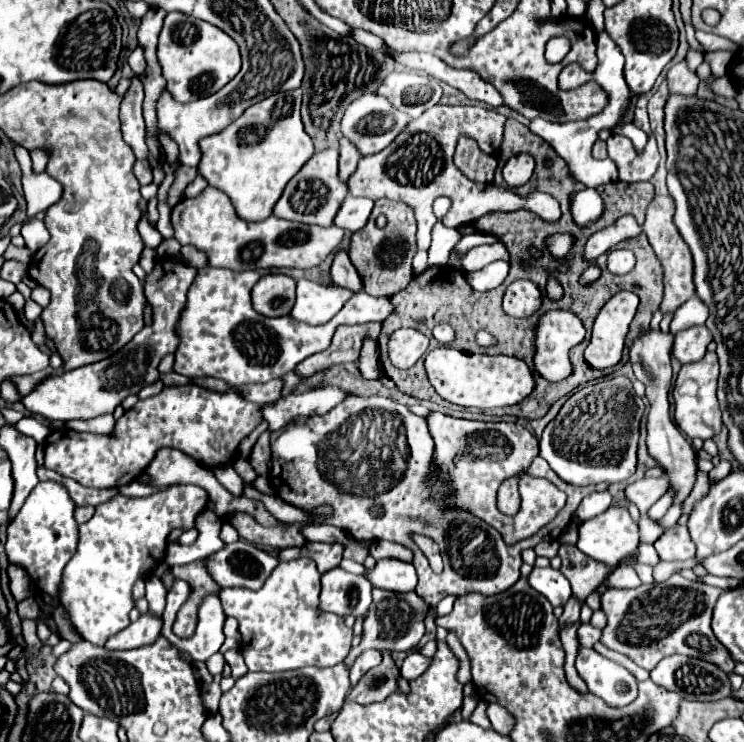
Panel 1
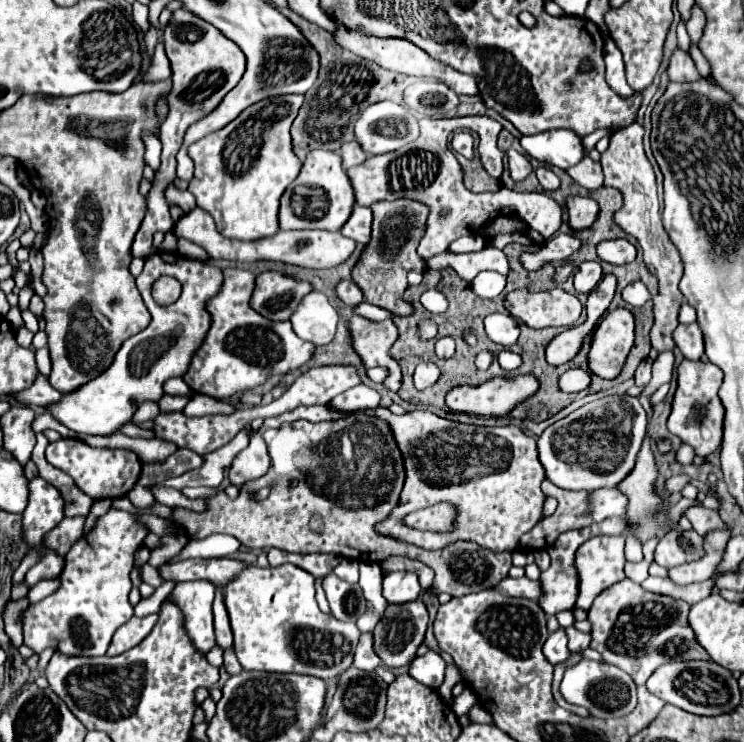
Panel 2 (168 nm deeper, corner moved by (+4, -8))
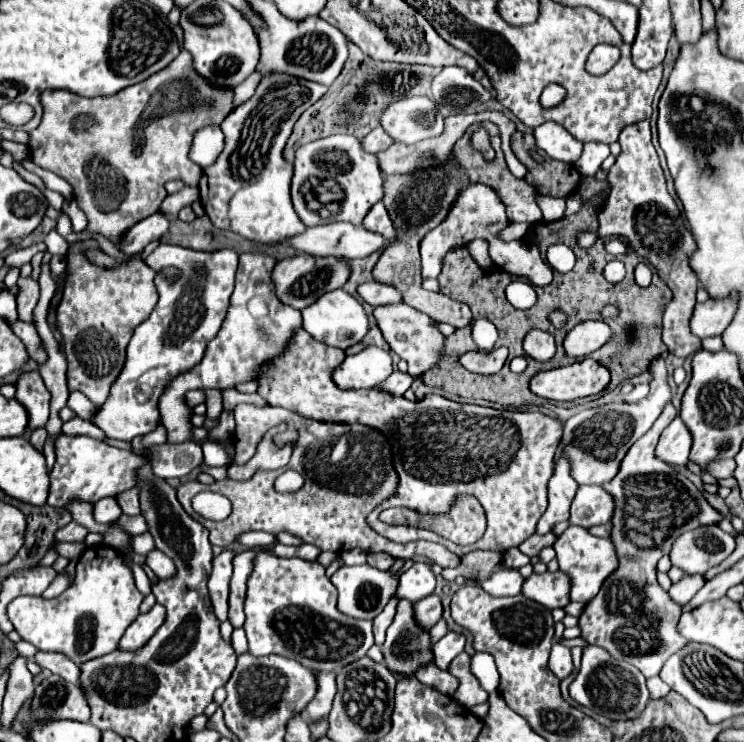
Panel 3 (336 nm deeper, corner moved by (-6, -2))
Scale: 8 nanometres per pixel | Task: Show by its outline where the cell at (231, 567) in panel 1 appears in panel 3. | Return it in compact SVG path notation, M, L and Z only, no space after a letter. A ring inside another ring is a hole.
M154 548L154 550L150 550L146 554L146 558L148 558L148 566L152 568L152 572L158 578L170 578L170 576L174 576L174 572L176 572L174 570L174 562L162 550Z

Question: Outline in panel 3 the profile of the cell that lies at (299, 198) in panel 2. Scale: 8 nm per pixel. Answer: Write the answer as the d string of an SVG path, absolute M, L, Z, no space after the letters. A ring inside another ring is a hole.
M336 134L296 150L292 204L306 226L346 220L360 226L368 210L384 196L384 174L376 162L376 154L364 152L358 138Z

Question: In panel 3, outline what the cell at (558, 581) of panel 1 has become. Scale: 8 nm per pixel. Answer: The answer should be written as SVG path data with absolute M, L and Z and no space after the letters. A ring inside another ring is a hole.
M500 568L494 570L490 578L486 578L480 586L492 594L492 596L516 596L522 590L522 574L518 570L508 570L508 568Z

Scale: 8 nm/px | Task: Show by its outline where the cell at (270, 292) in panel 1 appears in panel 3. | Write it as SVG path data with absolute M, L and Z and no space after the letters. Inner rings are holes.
M292 256L284 258L276 264L272 272L272 280L276 284L276 294L278 298L294 306L298 310L306 308L308 304L316 302L326 292L332 292L336 288L342 288L344 282L350 278L350 264L346 258L316 258L316 256Z

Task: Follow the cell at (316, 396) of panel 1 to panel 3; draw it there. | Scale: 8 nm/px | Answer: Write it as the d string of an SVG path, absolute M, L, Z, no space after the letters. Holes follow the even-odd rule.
M394 372L382 386L388 388L392 394L396 392L398 396L402 396L402 394L412 386L412 382L418 380L418 378L420 378L420 376L412 376L412 374L408 374L408 372Z

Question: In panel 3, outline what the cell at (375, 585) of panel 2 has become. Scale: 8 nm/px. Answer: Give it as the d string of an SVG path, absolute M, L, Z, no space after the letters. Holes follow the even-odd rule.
M400 600L394 622L386 632L382 646L384 662L390 672L400 676L412 676L424 662L432 662L432 640L428 630L416 626L412 614L412 602Z

